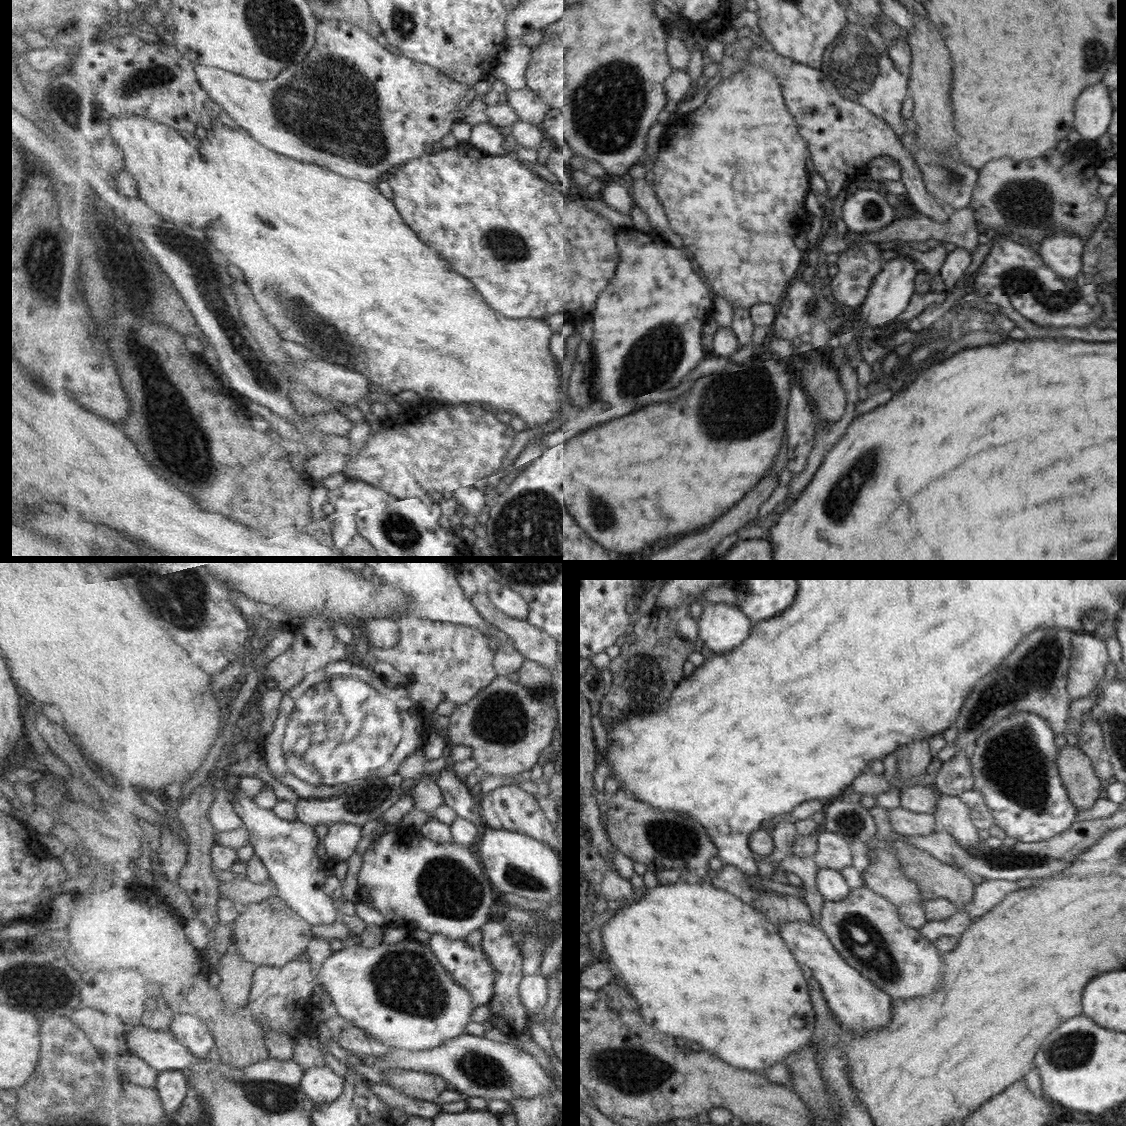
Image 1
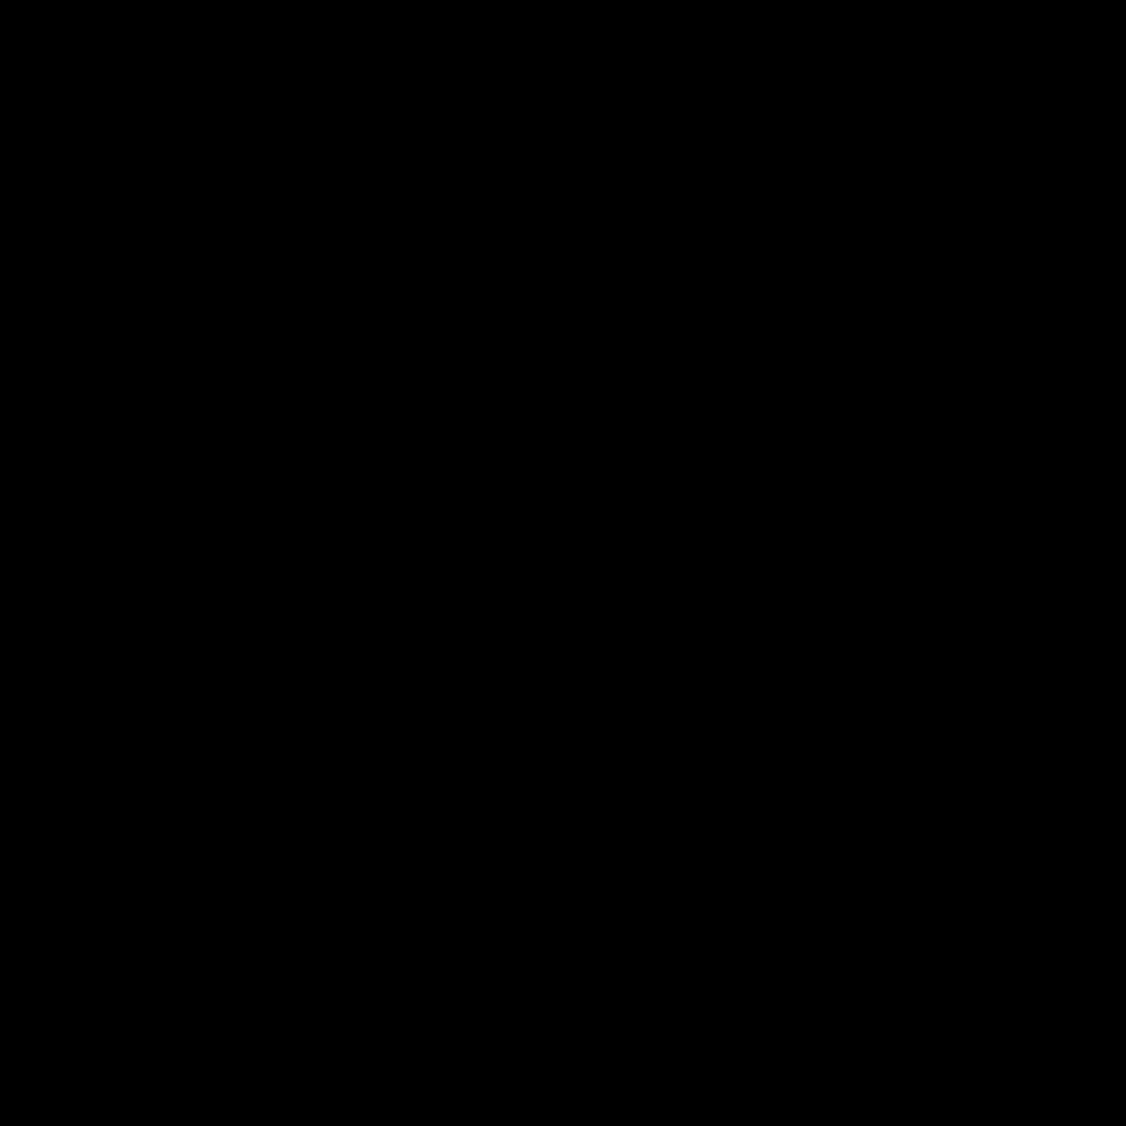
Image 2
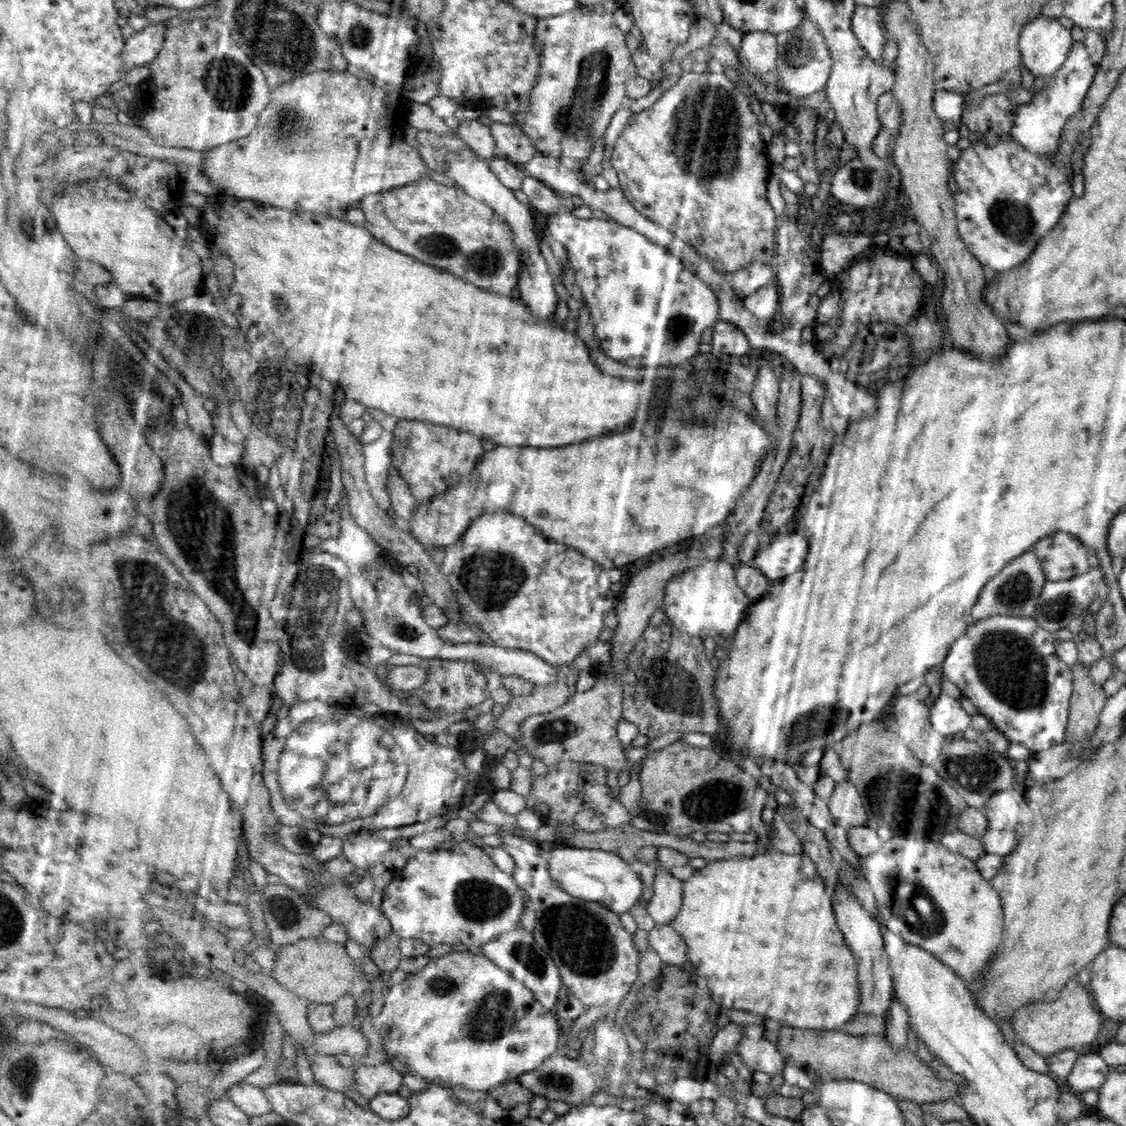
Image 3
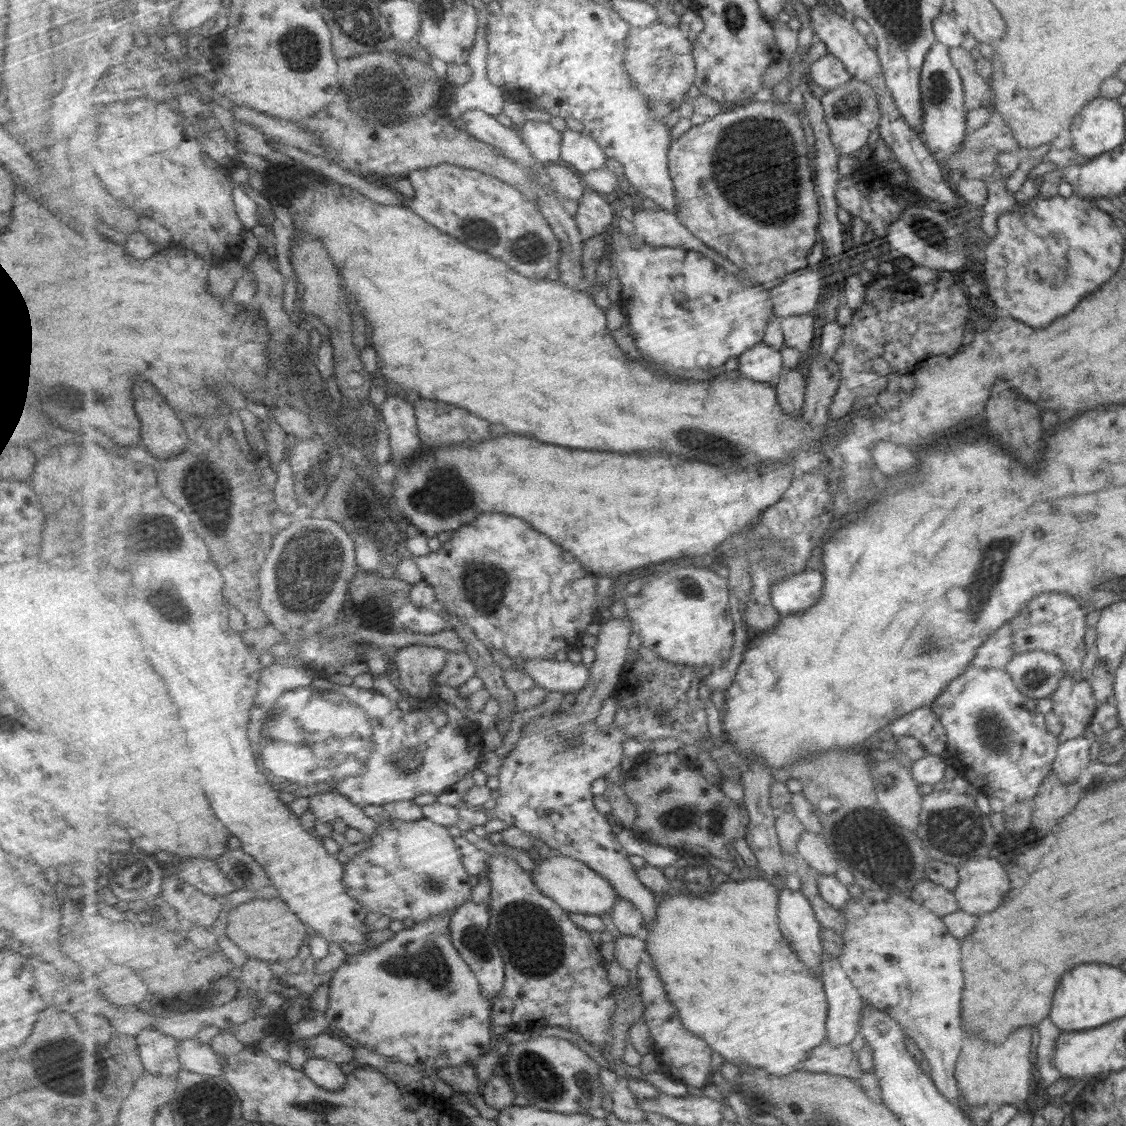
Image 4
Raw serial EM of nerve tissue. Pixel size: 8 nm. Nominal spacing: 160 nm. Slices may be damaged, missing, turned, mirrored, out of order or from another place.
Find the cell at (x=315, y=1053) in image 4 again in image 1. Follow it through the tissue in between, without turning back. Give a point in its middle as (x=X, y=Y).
(x=262, y=1109)

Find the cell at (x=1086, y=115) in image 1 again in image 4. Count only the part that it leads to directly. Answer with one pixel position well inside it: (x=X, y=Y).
(x=1100, y=127)

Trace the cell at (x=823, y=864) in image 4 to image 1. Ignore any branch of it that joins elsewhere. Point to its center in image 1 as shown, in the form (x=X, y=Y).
(x=835, y=853)

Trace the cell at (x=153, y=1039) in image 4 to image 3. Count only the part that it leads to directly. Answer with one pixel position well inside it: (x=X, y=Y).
(x=229, y=1118)

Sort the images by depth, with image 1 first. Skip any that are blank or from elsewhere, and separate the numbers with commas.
1, 3, 4

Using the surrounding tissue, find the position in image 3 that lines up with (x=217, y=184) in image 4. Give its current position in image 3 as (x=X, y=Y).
(x=169, y=234)

